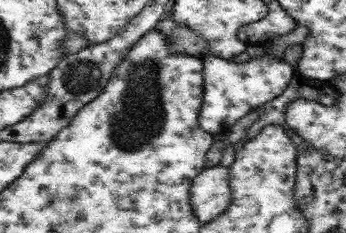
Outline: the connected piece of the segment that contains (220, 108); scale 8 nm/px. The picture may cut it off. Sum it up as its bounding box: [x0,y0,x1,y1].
[198,53,297,137]

